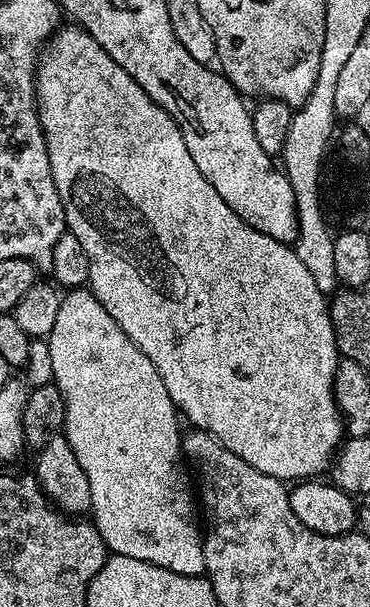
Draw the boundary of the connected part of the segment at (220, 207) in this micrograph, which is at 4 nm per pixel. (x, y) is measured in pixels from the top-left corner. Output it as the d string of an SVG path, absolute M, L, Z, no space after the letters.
M80 26L65 27L58 27L57 31L50 36L47 47L39 56L36 82L37 117L47 142L47 158L51 162L51 178L55 178L55 190L59 190L59 198L63 202L65 227L68 232L75 234L75 238L79 238L79 242L83 242L83 250L87 250L87 258L91 262L88 287L91 289L93 297L103 306L103 310L107 310L107 314L111 314L111 318L115 318L115 322L119 322L123 334L127 334L127 338L131 338L131 342L135 342L135 346L139 346L139 350L143 350L143 354L147 354L147 358L151 358L155 370L159 370L159 378L163 378L163 386L167 386L167 394L171 394L171 402L177 407L178 413L184 419L186 416L193 423L190 425L194 429L209 432L223 447L231 450L231 454L243 458L243 462L247 462L247 466L255 466L255 470L273 476L282 482L300 482L328 473L343 443L343 421L333 397L333 379L335 378L339 353L335 330L329 317L329 300L326 293L321 292L319 286L315 286L315 278L311 278L307 266L303 266L303 262L299 262L296 251L290 245L275 242L275 238L267 238L267 234L263 234L252 228L247 222L243 222L239 218L239 214L235 214L235 210L231 210L231 206L227 206L227 202L223 202L223 198L219 198L215 186L211 186L211 182L207 182L207 178L203 178L203 174L199 174L199 166L195 166L195 158L191 158L191 150L187 150L187 146L183 142L183 134L171 118L171 114L167 114L167 110L160 108L145 93L143 86L139 86L139 82L135 82L135 78L131 78L131 74L127 74L127 70L123 70L123 66L119 66L119 62L115 62L115 58L111 58L111 54L107 54L107 50L103 50L103 46L99 46L99 42L95 42L95 38L91 38L91 34L87 34L84 28Z

